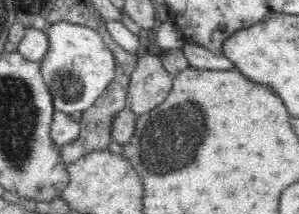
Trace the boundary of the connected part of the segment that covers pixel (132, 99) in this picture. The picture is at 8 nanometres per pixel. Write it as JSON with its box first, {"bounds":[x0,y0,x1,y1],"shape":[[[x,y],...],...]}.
{"bounds":[126,53,173,117],"shape":[[[145,53],[131,75],[126,108],[138,117],[151,112],[167,99],[173,79],[158,55]]]}

